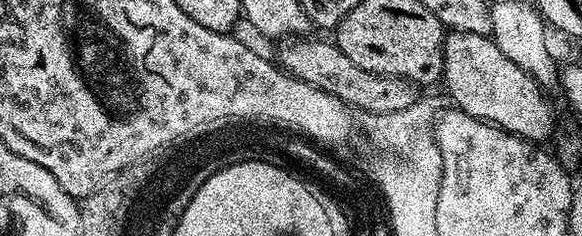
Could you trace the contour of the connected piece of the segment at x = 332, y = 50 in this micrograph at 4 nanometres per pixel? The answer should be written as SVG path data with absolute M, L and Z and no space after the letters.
M296 36L284 41L280 50L278 47L278 65L291 77L316 86L318 90L329 92L334 98L340 98L349 108L364 110L367 116L382 116L389 112L407 112L412 109L411 105L418 100L420 94L415 83L388 74L365 72L365 68L357 68L357 64L353 64L353 60L349 60L349 56L345 56L345 52L341 52L334 41L322 42L315 37L319 36Z

